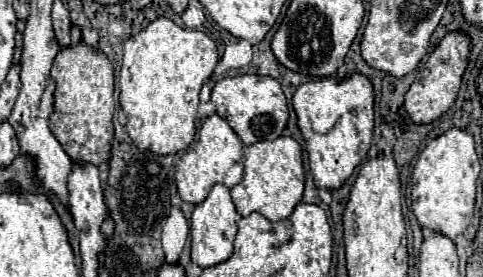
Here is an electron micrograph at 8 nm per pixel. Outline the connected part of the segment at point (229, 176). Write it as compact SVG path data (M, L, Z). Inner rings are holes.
M218 114L208 116L198 130L198 138L188 146L188 150L182 156L182 164L178 166L178 170L174 174L180 198L184 202L200 204L208 196L208 192L214 184L222 182L228 188L238 184L242 180L242 170L244 170L242 150L244 150L244 144L234 134L234 130L228 126L228 122L224 118L220 118Z

